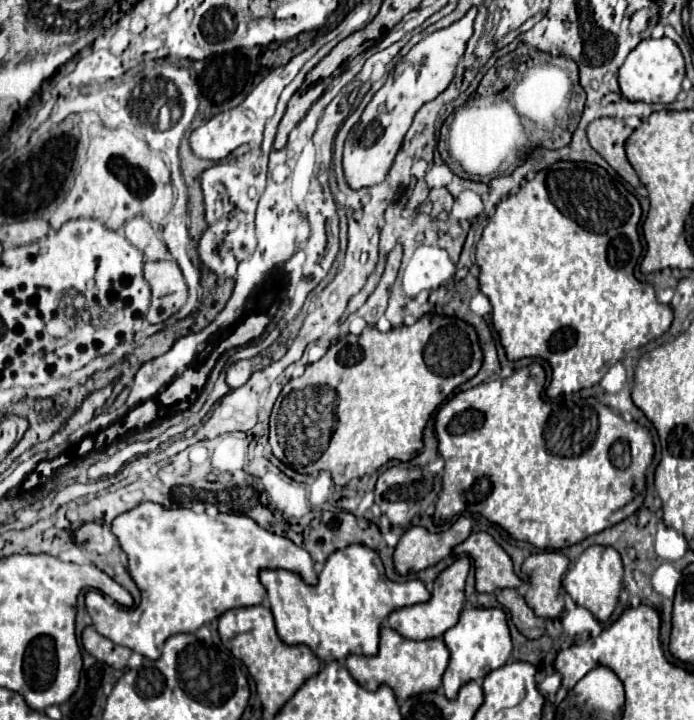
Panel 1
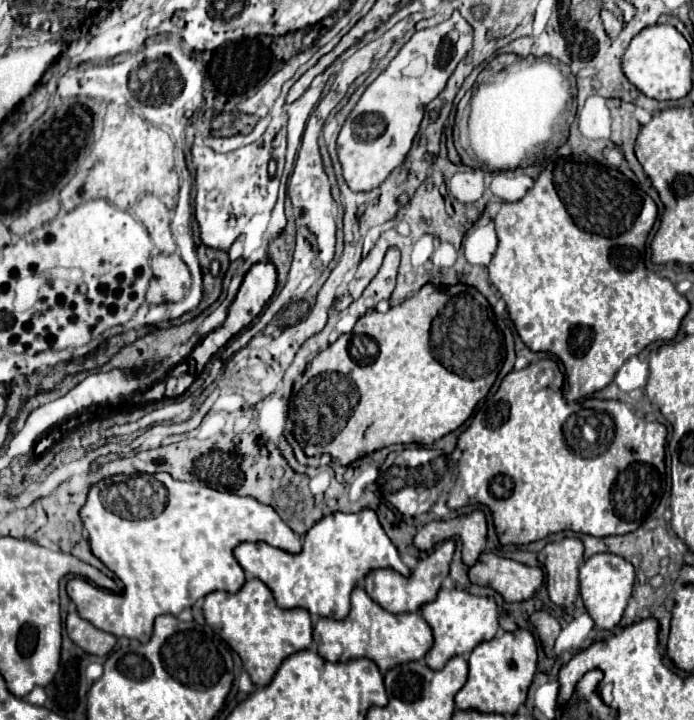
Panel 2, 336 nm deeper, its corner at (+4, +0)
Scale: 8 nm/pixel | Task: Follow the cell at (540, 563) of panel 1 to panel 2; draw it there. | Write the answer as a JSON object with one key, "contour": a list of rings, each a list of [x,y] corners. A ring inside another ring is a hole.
{"contour":[[[576,537],[552,541],[538,553],[538,561],[548,573],[550,599],[556,605],[568,607],[578,597],[578,569],[582,559],[584,545]]]}

